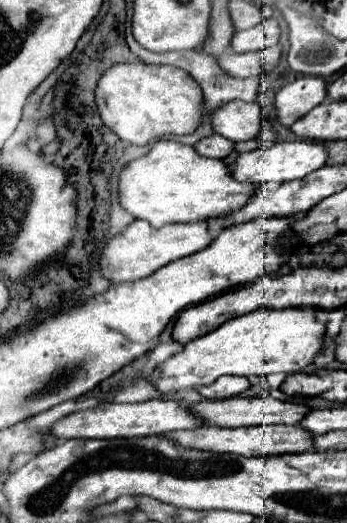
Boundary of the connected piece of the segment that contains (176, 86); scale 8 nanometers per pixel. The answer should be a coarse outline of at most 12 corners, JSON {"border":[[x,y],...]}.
{"border":[[115,64],[97,108],[125,144],[193,134],[201,88],[173,66]]}

